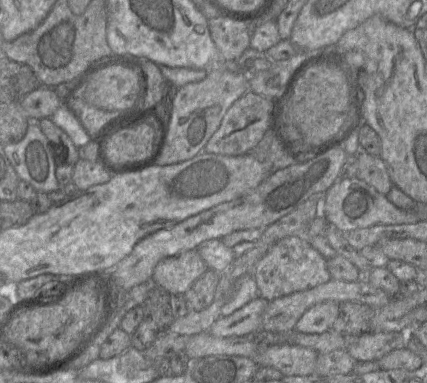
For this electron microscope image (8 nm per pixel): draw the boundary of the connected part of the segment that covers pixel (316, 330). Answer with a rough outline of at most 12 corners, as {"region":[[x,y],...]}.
{"region":[[339,304],[310,307],[294,331],[321,334],[332,330]]}

